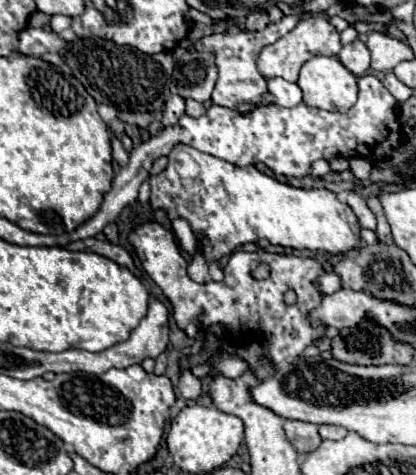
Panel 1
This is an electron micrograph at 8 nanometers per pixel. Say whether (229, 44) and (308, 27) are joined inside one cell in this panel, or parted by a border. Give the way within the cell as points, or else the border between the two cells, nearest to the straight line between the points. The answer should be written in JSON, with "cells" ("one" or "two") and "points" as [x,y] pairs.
{"cells":"two","points":[[258,58],[262,49],[265,49],[272,43],[276,43],[280,37],[284,37],[286,33],[292,31],[293,27],[296,27],[301,19]]}

